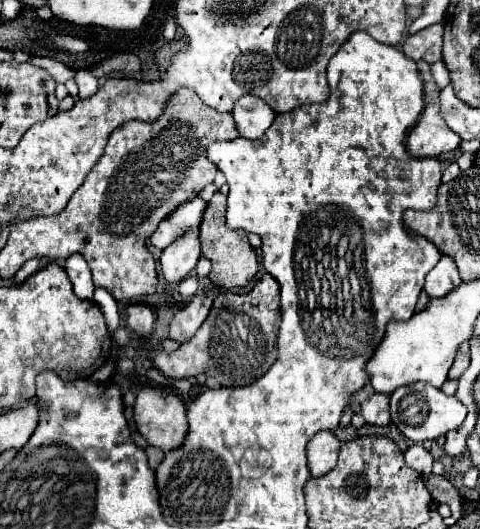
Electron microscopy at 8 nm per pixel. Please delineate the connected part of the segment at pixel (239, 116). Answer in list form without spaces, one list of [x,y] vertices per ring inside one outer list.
[[[243,95],[235,101],[231,111],[241,137],[259,139],[275,119],[273,109],[255,95]]]

